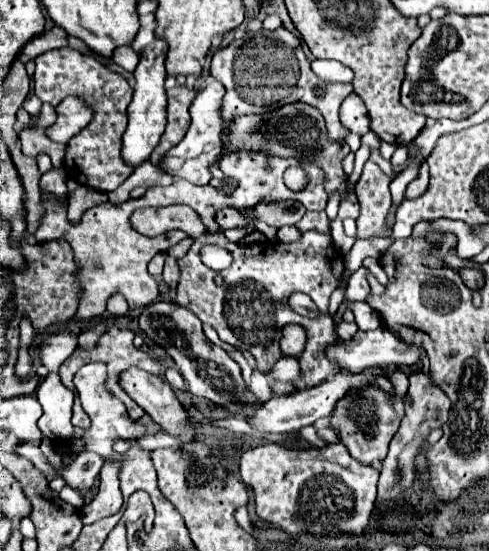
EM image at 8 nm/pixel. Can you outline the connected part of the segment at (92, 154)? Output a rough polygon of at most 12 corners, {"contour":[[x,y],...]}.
{"contour":[[76,47],[38,55],[34,93],[94,111],[68,143],[68,179],[106,193],[120,155],[132,87]]}

